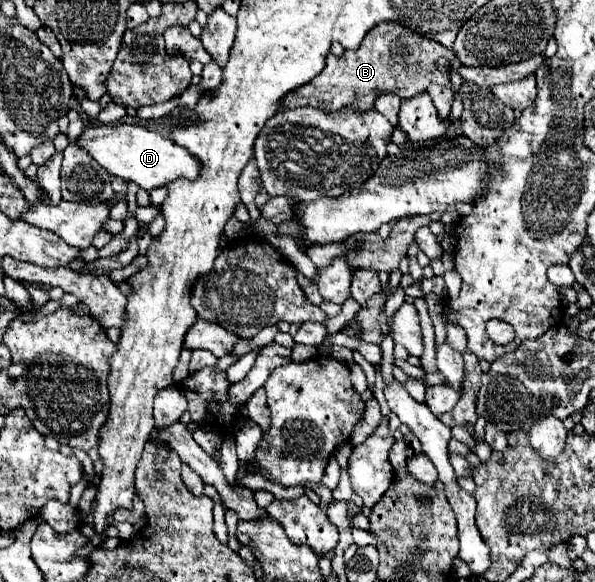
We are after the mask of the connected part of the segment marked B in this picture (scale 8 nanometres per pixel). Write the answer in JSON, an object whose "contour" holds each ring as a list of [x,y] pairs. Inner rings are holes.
{"contour":[[[379,23],[367,31],[363,43],[357,51],[345,51],[341,57],[327,55],[325,69],[305,83],[303,87],[291,91],[283,99],[283,109],[297,107],[317,107],[325,111],[339,111],[341,107],[355,107],[357,111],[373,109],[379,93],[397,93],[401,99],[411,99],[423,93],[431,83],[449,85],[449,67],[453,63],[453,53],[427,39],[419,33],[411,33],[397,23]]]}

